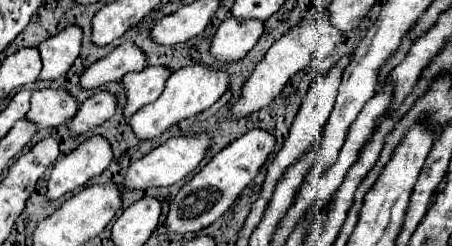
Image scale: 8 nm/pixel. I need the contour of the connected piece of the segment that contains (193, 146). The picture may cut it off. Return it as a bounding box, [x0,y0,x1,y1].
[120,133,210,193]

